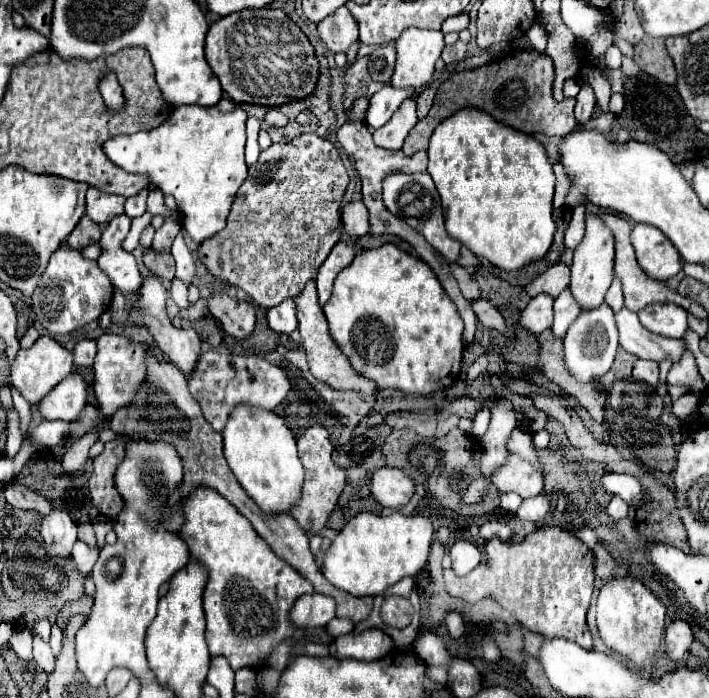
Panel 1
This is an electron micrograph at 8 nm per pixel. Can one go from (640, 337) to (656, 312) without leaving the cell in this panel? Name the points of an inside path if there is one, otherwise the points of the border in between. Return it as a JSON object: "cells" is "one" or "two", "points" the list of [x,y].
{"cells":"two","points":[[638,313],[643,327],[646,327],[651,333],[673,339],[683,339]]}

